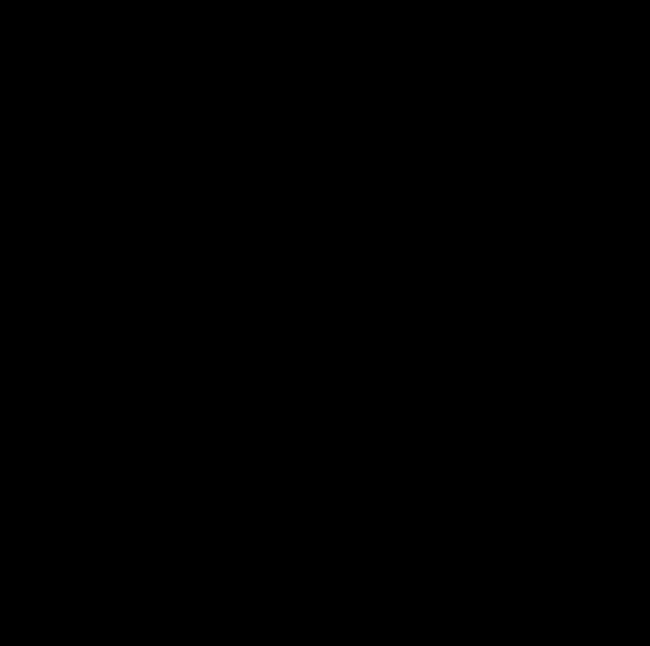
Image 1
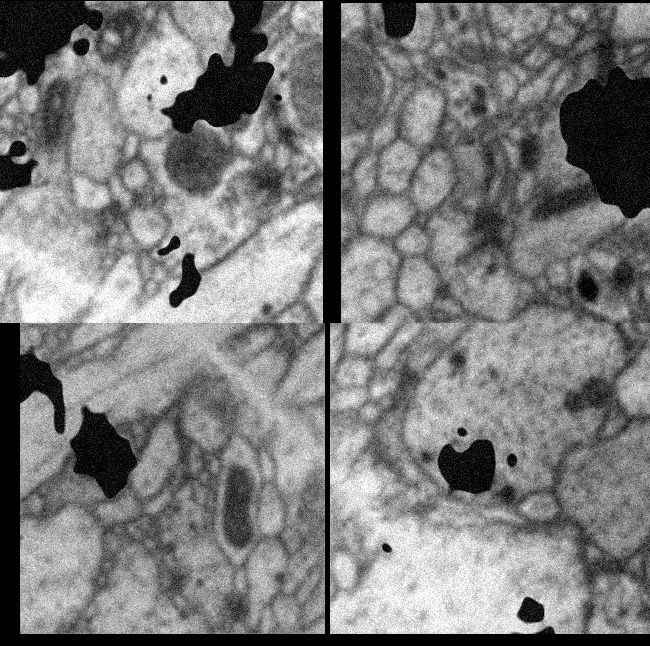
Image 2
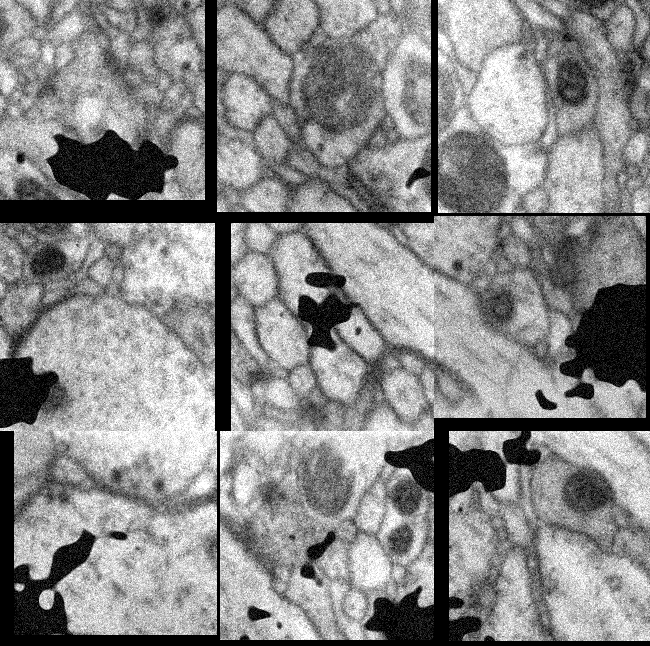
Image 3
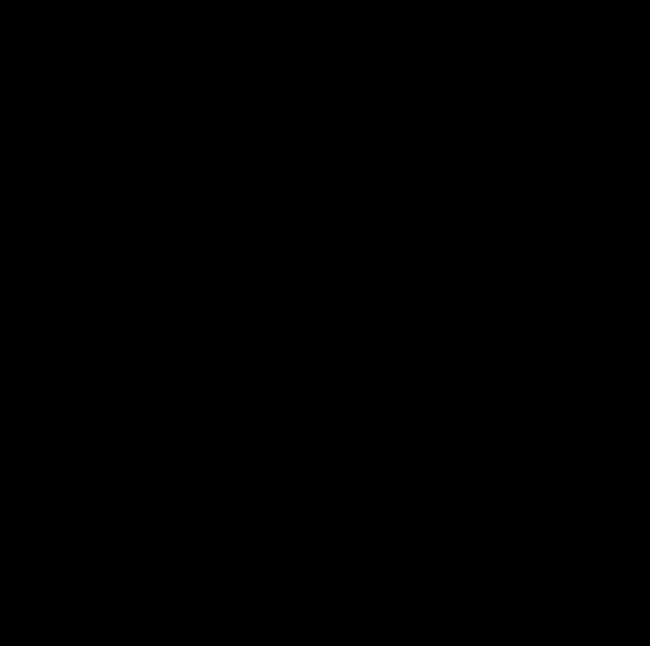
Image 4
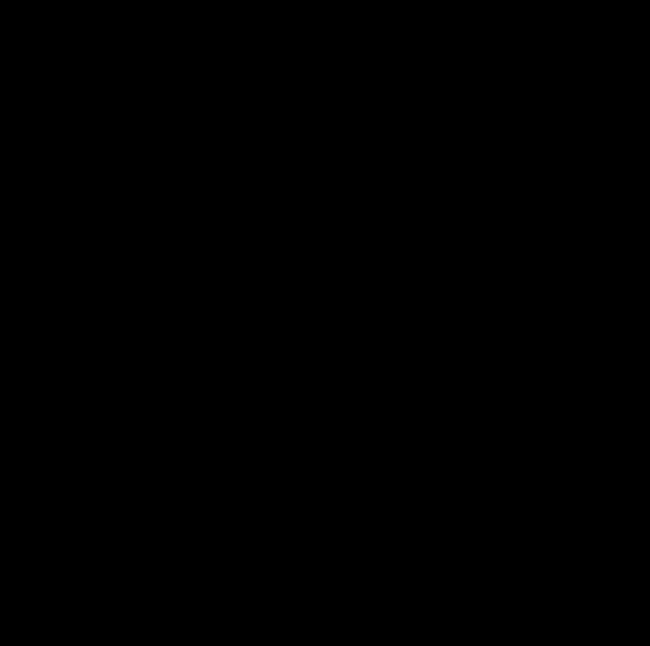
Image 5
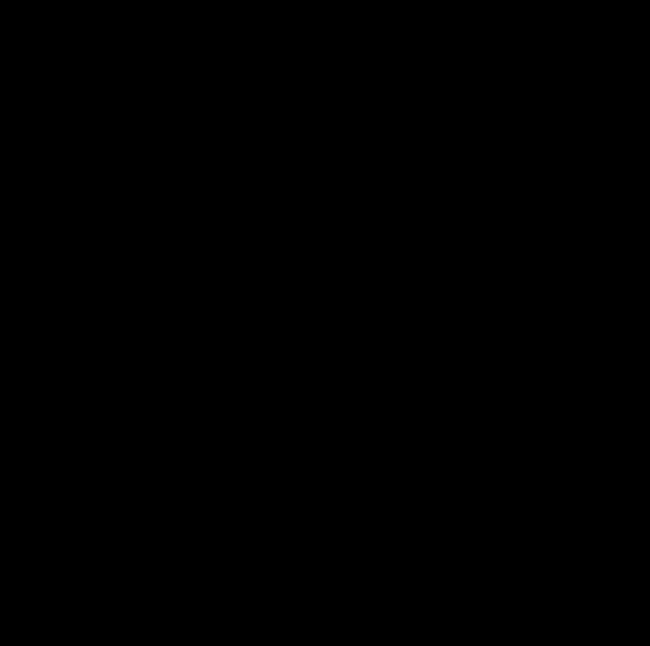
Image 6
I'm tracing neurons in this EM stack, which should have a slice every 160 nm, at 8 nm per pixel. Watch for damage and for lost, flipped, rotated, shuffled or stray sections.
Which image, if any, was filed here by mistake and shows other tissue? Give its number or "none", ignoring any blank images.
none

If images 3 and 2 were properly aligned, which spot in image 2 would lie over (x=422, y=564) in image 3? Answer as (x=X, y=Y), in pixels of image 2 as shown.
(x=221, y=549)

